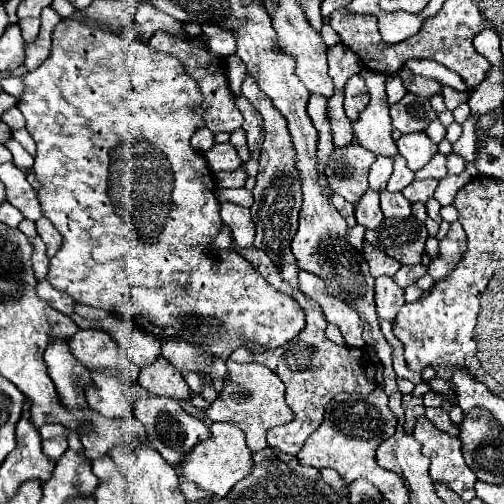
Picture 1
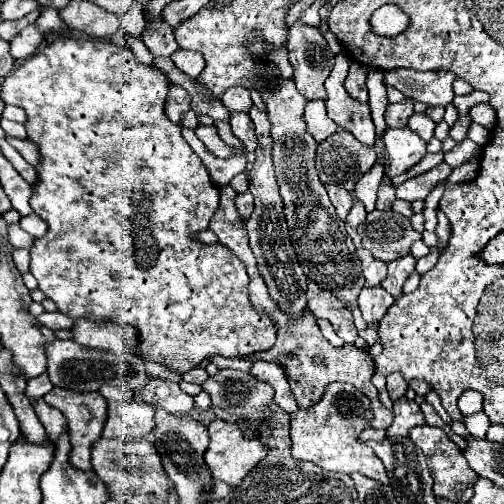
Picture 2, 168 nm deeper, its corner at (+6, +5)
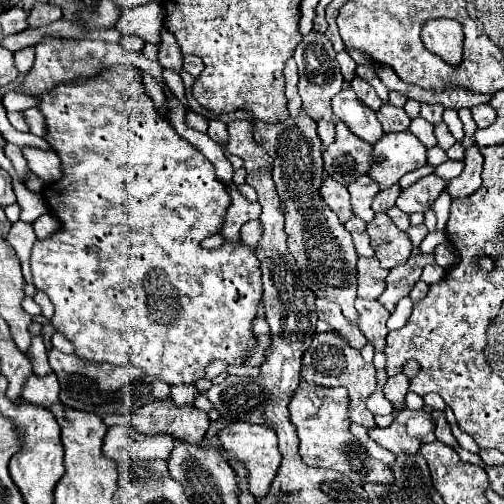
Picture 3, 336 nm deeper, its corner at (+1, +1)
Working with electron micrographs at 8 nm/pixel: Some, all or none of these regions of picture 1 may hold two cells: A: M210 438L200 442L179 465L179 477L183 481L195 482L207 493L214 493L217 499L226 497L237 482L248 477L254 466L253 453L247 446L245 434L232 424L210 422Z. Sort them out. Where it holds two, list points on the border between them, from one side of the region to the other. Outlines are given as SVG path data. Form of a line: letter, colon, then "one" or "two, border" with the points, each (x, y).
A: one

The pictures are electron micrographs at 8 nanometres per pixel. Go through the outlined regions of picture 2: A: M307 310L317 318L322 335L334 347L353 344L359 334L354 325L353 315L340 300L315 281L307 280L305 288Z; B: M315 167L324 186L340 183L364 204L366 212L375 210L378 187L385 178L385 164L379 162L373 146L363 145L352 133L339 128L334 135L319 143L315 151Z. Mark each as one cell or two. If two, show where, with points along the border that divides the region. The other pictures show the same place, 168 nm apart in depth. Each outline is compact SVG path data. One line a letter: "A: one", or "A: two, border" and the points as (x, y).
A: two, border (317, 319), (326, 319), (333, 328), (333, 331), (344, 342)
B: two, border (378, 162), (355, 183), (353, 193)

